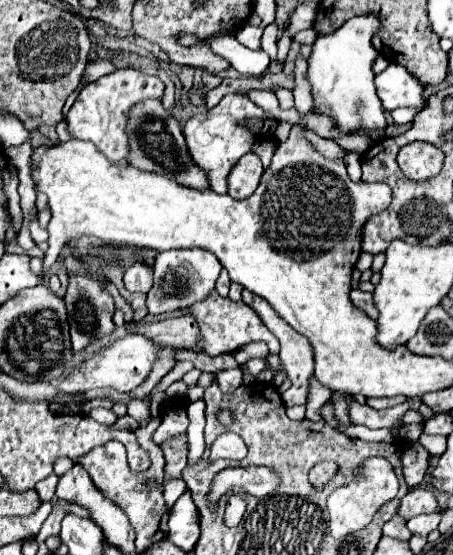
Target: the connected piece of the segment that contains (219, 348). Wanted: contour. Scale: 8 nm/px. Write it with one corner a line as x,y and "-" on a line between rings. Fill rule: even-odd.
213,290
207,296
207,300
191,304
191,308
187,308
187,312
199,324
199,348
205,350
205,354
209,354
209,356
233,354
235,350
239,350
251,342
265,342
269,346
271,354
279,352
279,340
269,332
269,328
261,322
261,318
255,314
255,310
249,308
245,302
233,302
229,298
221,298

